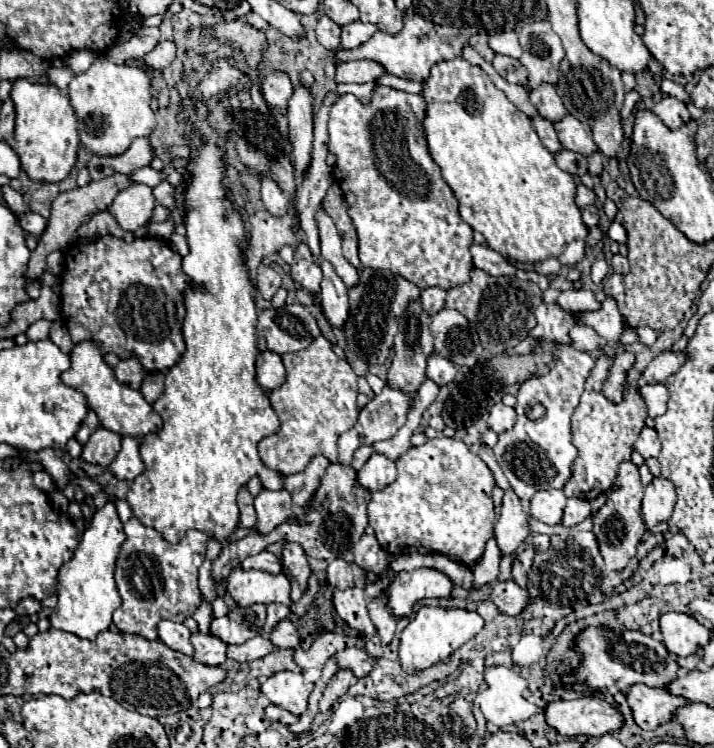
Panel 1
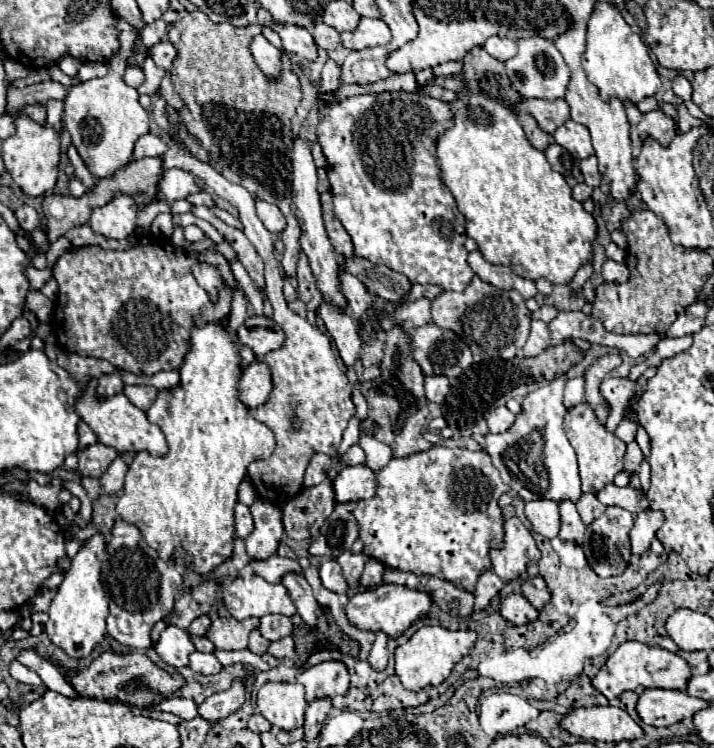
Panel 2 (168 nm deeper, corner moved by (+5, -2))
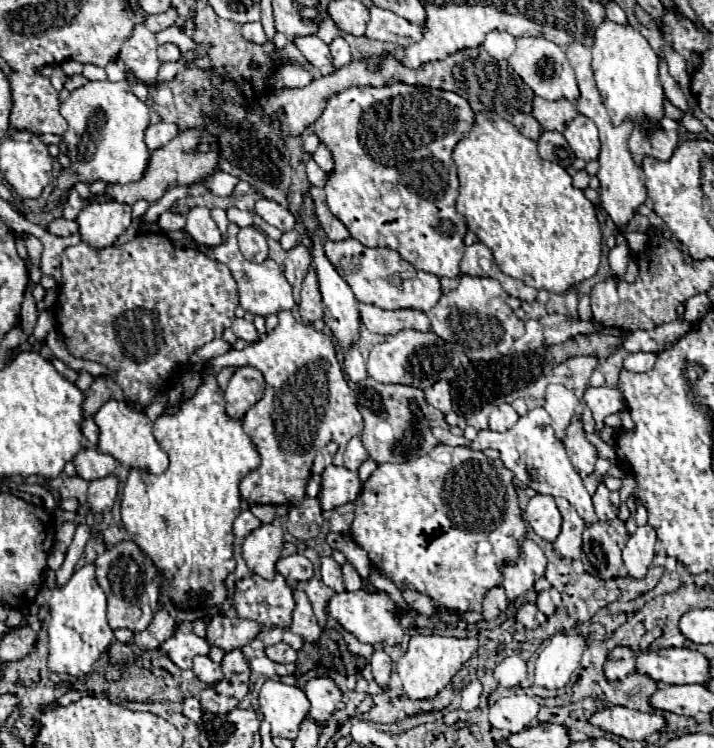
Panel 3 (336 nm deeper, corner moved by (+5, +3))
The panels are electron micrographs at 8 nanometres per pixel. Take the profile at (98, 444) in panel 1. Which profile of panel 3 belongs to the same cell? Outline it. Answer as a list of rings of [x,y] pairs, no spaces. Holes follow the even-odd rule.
[[[82,448],[76,456],[74,456],[74,466],[80,478],[84,478],[86,482],[104,478],[114,474],[116,468],[116,460],[108,454],[98,452],[96,448]]]

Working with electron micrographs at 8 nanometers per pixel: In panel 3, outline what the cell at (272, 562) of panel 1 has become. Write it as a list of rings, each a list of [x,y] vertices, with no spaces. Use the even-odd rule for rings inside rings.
[[[304,554],[280,558],[278,564],[276,564],[276,570],[278,570],[278,574],[282,574],[286,578],[288,584],[300,582],[300,580],[310,580],[314,576],[312,562]]]

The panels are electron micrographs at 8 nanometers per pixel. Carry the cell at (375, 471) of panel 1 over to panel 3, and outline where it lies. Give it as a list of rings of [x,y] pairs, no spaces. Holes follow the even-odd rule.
[[[328,466],[322,472],[322,484],[320,484],[320,508],[322,510],[334,510],[346,502],[352,502],[360,492],[360,480],[356,472],[350,472],[348,468]]]

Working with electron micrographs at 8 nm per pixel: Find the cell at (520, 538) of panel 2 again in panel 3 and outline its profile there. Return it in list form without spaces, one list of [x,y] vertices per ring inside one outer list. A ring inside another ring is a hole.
[[[526,538],[524,544],[522,544],[522,552],[520,552],[518,564],[502,568],[504,590],[506,590],[508,600],[514,602],[522,594],[532,590],[536,580],[540,576],[544,576],[544,570],[546,570],[544,552],[530,538]]]

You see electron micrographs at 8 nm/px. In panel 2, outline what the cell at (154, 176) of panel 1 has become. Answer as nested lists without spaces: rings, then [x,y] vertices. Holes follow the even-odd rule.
[[[164,169],[160,181],[158,181],[160,193],[166,197],[166,213],[170,211],[170,201],[184,199],[190,193],[198,193],[200,187],[194,183],[194,177],[188,171],[182,169]]]

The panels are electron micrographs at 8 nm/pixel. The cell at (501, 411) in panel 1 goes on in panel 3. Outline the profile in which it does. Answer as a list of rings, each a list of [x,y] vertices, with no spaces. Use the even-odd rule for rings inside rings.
[[[502,402],[502,404],[498,404],[498,406],[492,410],[492,414],[490,414],[490,430],[506,432],[506,430],[510,430],[510,428],[516,424],[518,418],[520,418],[520,416],[516,414],[516,410],[514,410],[510,404]]]

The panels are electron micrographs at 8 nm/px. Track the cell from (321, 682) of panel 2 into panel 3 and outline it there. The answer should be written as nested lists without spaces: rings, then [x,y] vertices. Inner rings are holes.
[[[314,678],[306,684],[304,690],[312,704],[310,718],[318,724],[318,728],[324,728],[330,722],[330,716],[334,714],[336,704],[342,698],[338,686],[330,678]]]

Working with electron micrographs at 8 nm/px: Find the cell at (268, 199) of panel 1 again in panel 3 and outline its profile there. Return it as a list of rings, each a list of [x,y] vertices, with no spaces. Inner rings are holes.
[[[258,200],[256,202],[256,214],[266,220],[268,224],[276,226],[280,232],[290,232],[296,228],[296,216],[284,208],[282,204],[274,202],[274,200]]]

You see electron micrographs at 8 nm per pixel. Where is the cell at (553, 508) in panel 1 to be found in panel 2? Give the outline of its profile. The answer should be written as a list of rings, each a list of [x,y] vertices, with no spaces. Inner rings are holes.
[[[536,499],[526,503],[526,519],[532,523],[532,529],[548,539],[556,537],[560,531],[558,503],[552,499]]]

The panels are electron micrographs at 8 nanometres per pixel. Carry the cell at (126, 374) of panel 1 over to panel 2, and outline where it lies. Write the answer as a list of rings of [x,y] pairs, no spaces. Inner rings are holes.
[[[118,369],[114,373],[102,375],[98,379],[98,395],[110,397],[110,395],[116,395],[116,393],[122,393],[122,391],[124,391],[124,381],[122,381],[122,375],[120,375]]]

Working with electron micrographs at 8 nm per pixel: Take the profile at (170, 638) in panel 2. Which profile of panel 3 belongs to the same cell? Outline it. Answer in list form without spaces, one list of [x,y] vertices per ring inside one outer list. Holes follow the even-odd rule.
[[[176,630],[170,640],[166,640],[162,646],[166,650],[168,658],[178,666],[178,668],[192,668],[194,656],[208,656],[210,646],[206,644],[204,638],[198,638],[192,630]]]

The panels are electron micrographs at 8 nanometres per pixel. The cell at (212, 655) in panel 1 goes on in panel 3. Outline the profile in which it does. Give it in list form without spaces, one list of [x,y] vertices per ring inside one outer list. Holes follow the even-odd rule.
[[[196,656],[192,670],[198,676],[198,680],[206,684],[216,684],[222,680],[222,666],[214,664],[208,656]]]

